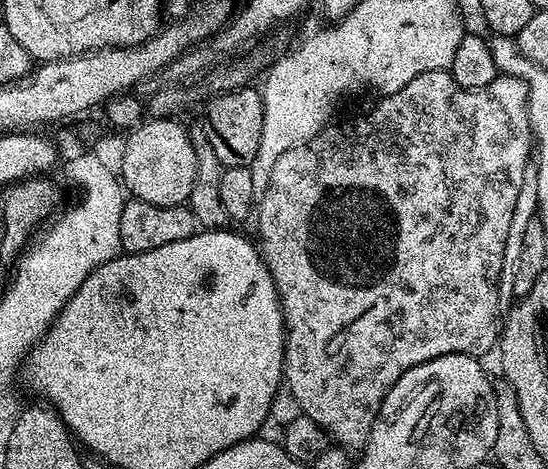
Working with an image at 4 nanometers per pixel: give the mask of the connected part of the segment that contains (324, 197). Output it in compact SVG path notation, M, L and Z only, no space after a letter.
M445 69L424 71L416 75L408 87L400 87L400 91L377 99L379 101L363 117L354 117L339 125L327 124L312 139L292 147L292 151L284 151L284 155L276 159L272 179L268 179L268 187L260 194L256 205L260 252L278 288L286 324L285 384L290 384L290 393L302 408L299 410L322 426L347 451L358 451L365 446L376 415L400 375L420 363L453 353L482 359L489 349L491 352L497 346L500 336L497 291L505 239L524 180L524 169L532 161L528 86L519 77L499 75L488 87L465 89L456 84L454 76Z

